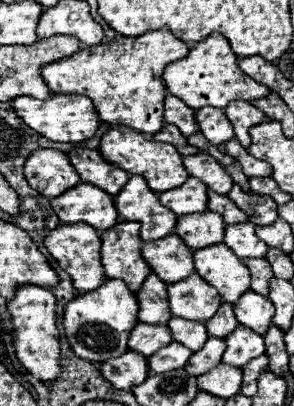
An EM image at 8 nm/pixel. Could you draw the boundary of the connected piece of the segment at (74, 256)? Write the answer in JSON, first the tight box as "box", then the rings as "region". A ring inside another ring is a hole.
{"box":[45,223,105,293],"region":[[[61,223],[59,227],[55,227],[47,235],[45,247],[53,255],[53,259],[71,275],[73,285],[79,293],[87,293],[87,291],[103,285],[105,271],[103,271],[103,265],[101,265],[101,237],[91,225],[87,225],[87,223],[65,225],[65,223]]]}

